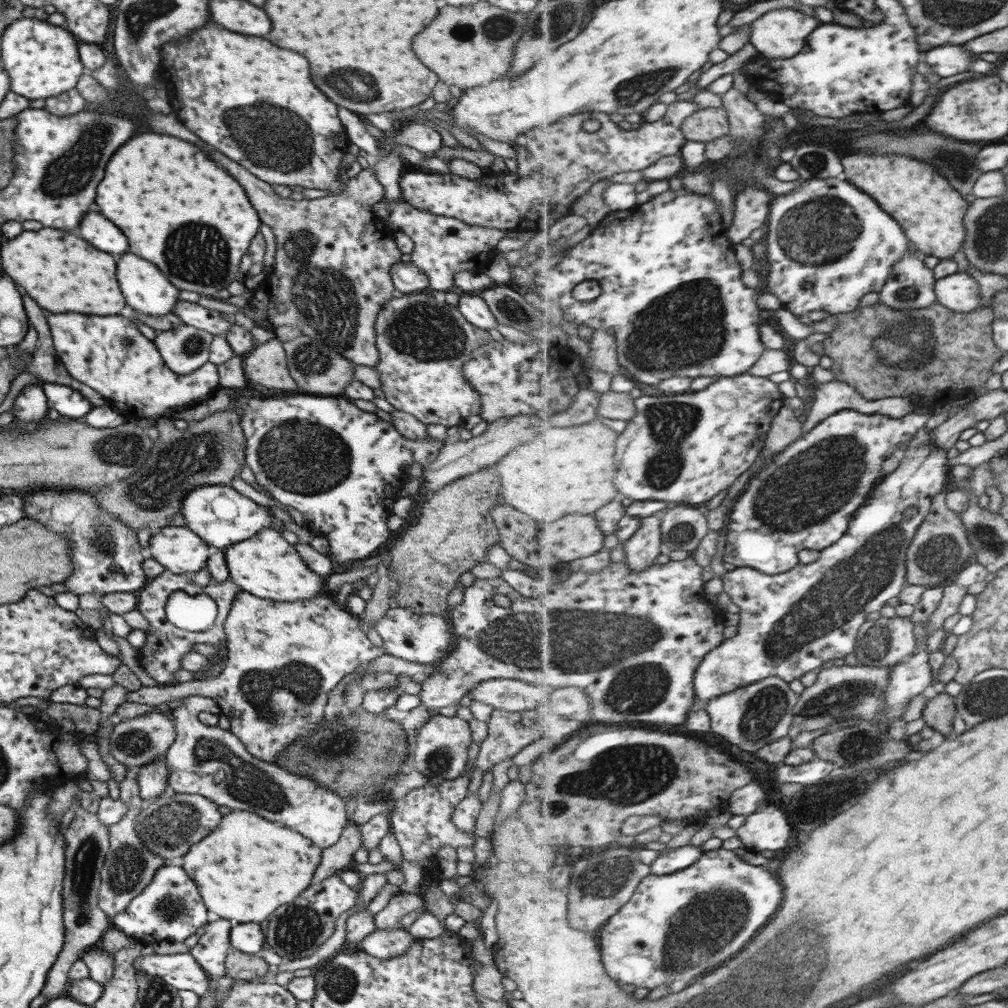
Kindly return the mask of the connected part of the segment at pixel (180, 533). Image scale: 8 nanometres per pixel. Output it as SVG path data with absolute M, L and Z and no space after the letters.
M165 526L149 537L147 556L173 574L194 574L206 566L207 547L187 527Z

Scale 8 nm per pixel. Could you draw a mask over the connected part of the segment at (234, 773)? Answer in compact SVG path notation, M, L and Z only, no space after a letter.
M188 696L183 697L181 704L168 713L172 723L175 724L175 740L164 755L167 787L175 793L202 796L219 807L252 812L265 820L279 822L283 826L301 832L305 838L313 840L313 844L322 849L337 842L343 827L348 822L345 802L339 796L320 784L314 784L304 776L289 774L286 769L279 768L274 763L251 756L230 731L221 730L218 726L207 726L199 721L196 714L201 711L218 712L218 706L210 698Z

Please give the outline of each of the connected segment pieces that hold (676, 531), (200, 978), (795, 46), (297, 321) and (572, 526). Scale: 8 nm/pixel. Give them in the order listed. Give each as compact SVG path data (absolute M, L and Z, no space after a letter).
M751 373L742 375L718 378L715 384L695 392L695 394L683 394L683 396L641 396L635 399L636 413L635 416L627 422L627 430L621 434L619 442L617 442L617 488L619 488L621 498L631 498L635 501L653 501L660 500L661 502L671 502L673 506L668 509L663 517L662 522L662 539L666 550L685 550L692 551L701 544L701 540L709 534L709 526L707 526L706 513L701 513L694 505L701 504L701 502L708 503L719 493L727 492L727 488L747 470L751 468L751 464L757 460L759 452L765 448L773 418L785 407L785 397L779 392L779 386L773 382L770 377L753 376Z
M188 951L139 956L135 957L132 965L135 972L153 975L177 990L191 990L198 997L207 992L210 984L208 974Z
M777 8L767 11L751 23L751 39L749 42L755 45L761 56L770 59L793 58L804 50L809 35L821 24L823 23L817 17L805 15L795 8Z
M387 144L379 145L377 160L369 157L369 167L361 169L356 177L347 180L341 193L301 200L279 197L269 184L253 178L249 172L245 172L239 164L235 164L221 152L203 148L203 152L213 162L217 162L229 176L233 176L241 184L259 220L269 226L274 236L275 262L270 273L257 286L257 290L253 290L248 300L254 324L273 332L279 326L296 326L301 335L321 341L327 348L355 365L374 367L377 364L374 320L381 305L396 295L389 269L392 264L400 262L402 255L394 244L393 228L387 227L383 220L369 209L371 205L376 206L384 195L383 186L370 168L372 163L380 162L387 153L386 148Z
M573 514L573 516L565 516L565 518L560 518L552 523L539 524L536 534L536 543L543 552L549 552L550 549L553 551L553 554L561 561L562 571L571 561L596 555L603 547L605 547L605 537L598 520L595 520L593 516Z

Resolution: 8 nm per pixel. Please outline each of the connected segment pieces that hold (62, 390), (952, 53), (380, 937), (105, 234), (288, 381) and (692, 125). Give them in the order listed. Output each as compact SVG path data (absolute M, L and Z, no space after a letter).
M42 383L41 388L48 406L56 410L62 418L80 420L92 407L79 392L62 384Z
M941 46L927 54L927 64L935 74L947 78L967 72L973 56L975 56L973 52L965 52L965 48L961 46Z
M374 929L361 940L358 949L375 958L393 958L403 954L413 939L406 929Z
M87 212L81 218L81 224L77 226L77 234L81 234L83 240L87 240L91 246L95 246L101 252L107 254L127 252L125 236L97 212Z
M276 338L255 345L242 357L246 386L269 388L273 392L299 393L295 381L289 376L282 342Z
M706 107L694 112L681 126L685 139L693 142L711 142L731 133L730 119L724 107Z

